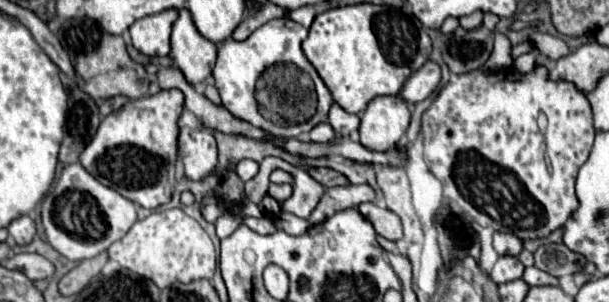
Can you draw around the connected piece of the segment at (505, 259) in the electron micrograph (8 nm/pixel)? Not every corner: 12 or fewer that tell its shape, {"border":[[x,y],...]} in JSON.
{"border":[[501,256],[493,266],[495,284],[521,278],[525,266],[515,256]]}

